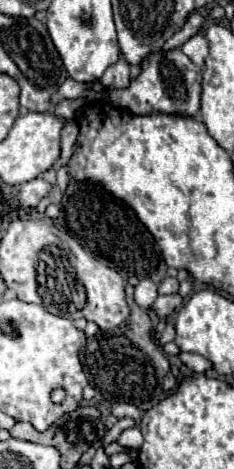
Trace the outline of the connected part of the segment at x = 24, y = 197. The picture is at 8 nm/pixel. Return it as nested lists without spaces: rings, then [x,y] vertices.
[[[37,177],[19,187],[19,201],[23,207],[37,207],[37,203],[43,197],[47,197],[49,191],[51,191],[51,185],[43,177]]]

